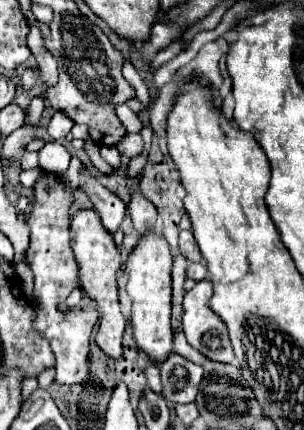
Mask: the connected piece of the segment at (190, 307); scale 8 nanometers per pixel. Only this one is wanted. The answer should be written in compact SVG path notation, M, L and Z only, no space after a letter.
M208 280L196 282L184 296L182 328L188 342L200 350L206 358L216 362L232 362L234 352L226 332L226 324L212 312L208 300L212 296L212 284Z

